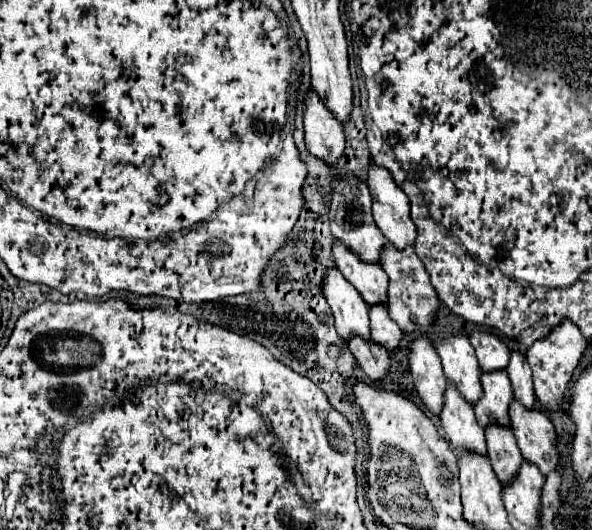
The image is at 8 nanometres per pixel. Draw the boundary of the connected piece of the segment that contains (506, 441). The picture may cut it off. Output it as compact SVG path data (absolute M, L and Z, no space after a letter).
M503 426L485 428L485 436L487 436L487 450L489 450L487 456L491 460L493 472L501 482L501 486L507 486L517 478L517 470L523 462L515 436L509 428Z

